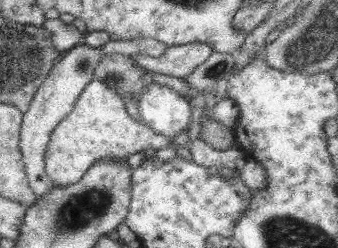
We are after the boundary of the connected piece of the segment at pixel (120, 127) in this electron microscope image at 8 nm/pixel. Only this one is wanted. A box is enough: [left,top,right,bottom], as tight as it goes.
[44,79,175,186]

